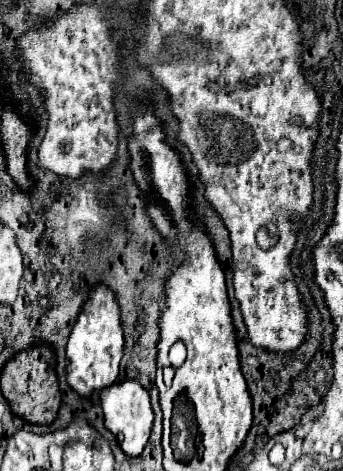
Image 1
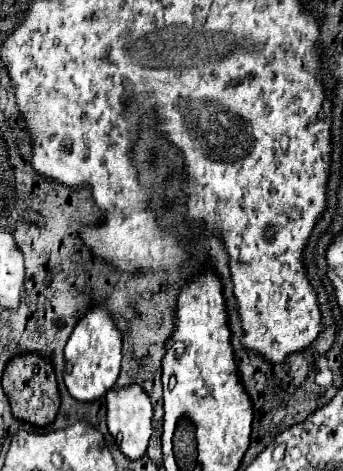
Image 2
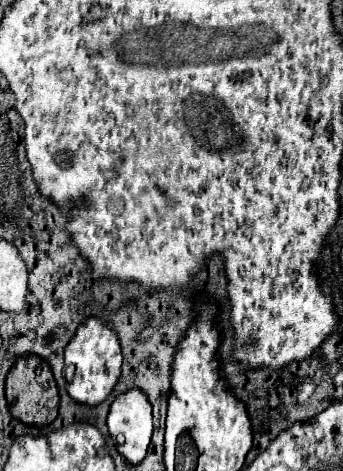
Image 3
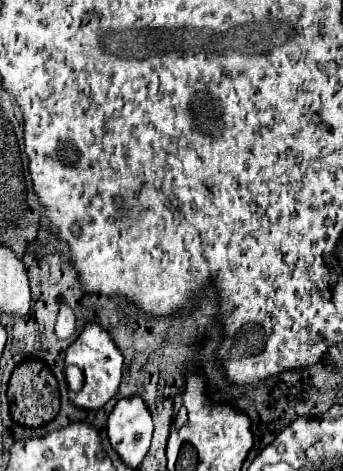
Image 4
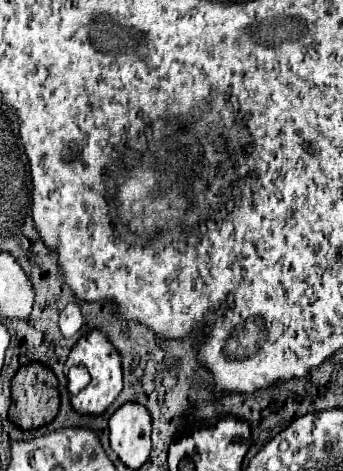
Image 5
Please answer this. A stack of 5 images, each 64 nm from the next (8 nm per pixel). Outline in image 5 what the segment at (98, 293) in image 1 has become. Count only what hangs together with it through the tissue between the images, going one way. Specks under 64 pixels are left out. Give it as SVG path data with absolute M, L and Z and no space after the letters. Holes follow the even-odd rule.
M92 330L86 334L84 340L78 340L78 344L72 348L72 352L66 360L66 366L84 366L92 376L90 384L84 390L80 390L76 396L70 398L72 408L80 414L100 416L116 400L116 396L122 392L120 354L116 352L116 348L110 344L110 340L100 330Z

